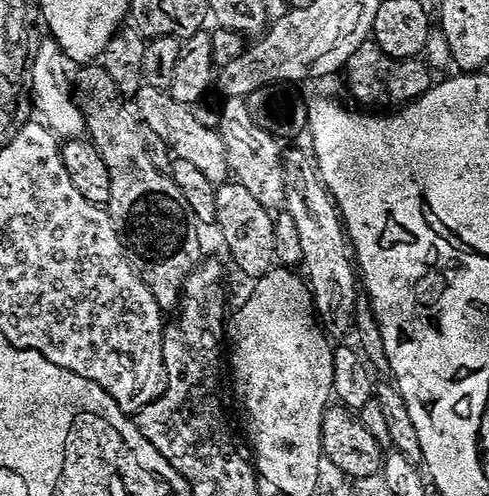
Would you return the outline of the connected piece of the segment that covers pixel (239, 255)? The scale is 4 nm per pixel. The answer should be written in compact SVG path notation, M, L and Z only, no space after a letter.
M236 182L216 185L215 214L215 228L221 231L221 240L225 243L225 248L243 275L260 278L274 267L274 213L260 205L258 199L246 187Z

